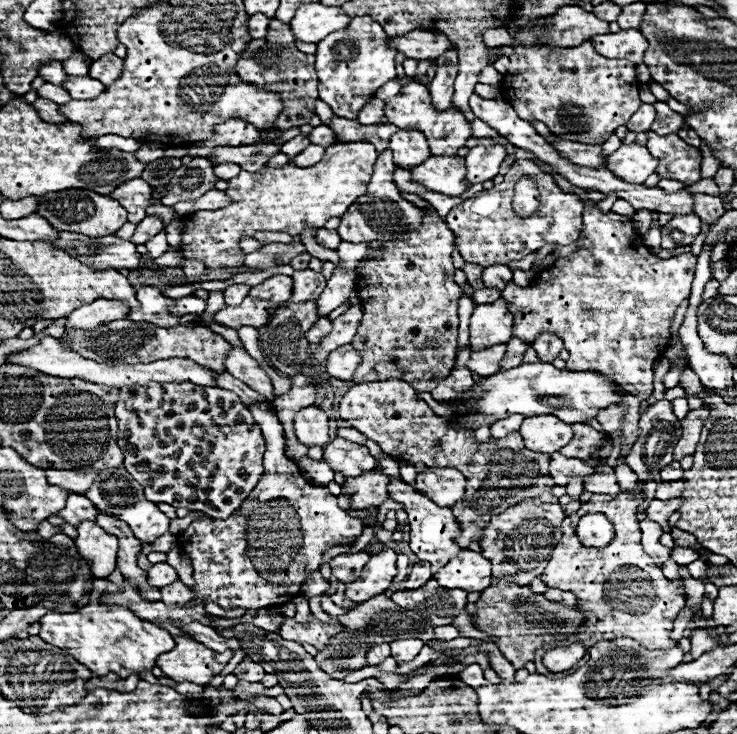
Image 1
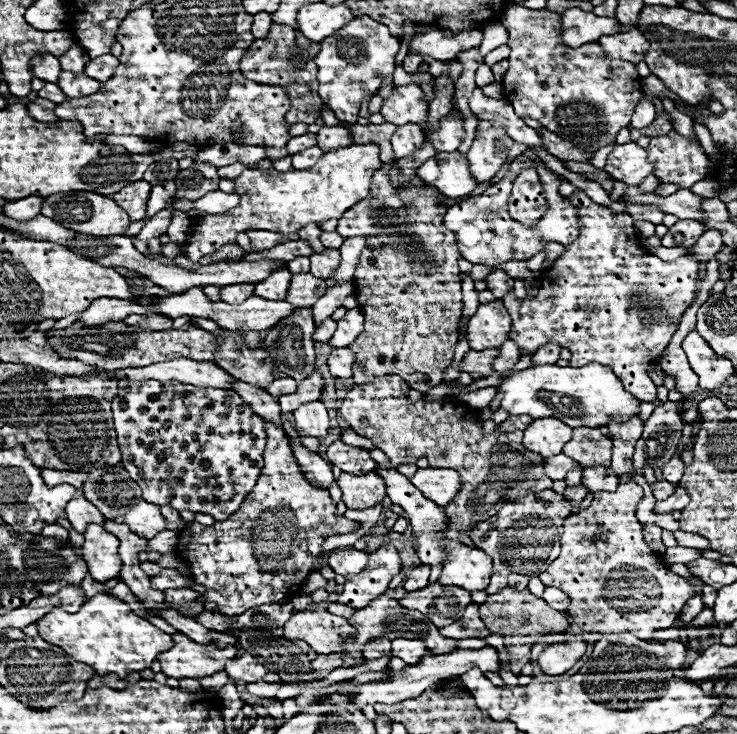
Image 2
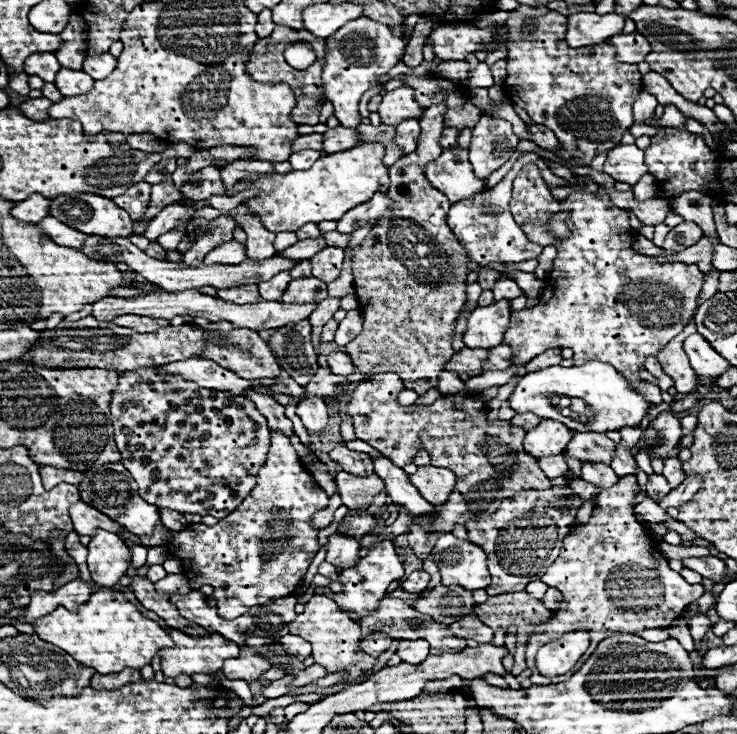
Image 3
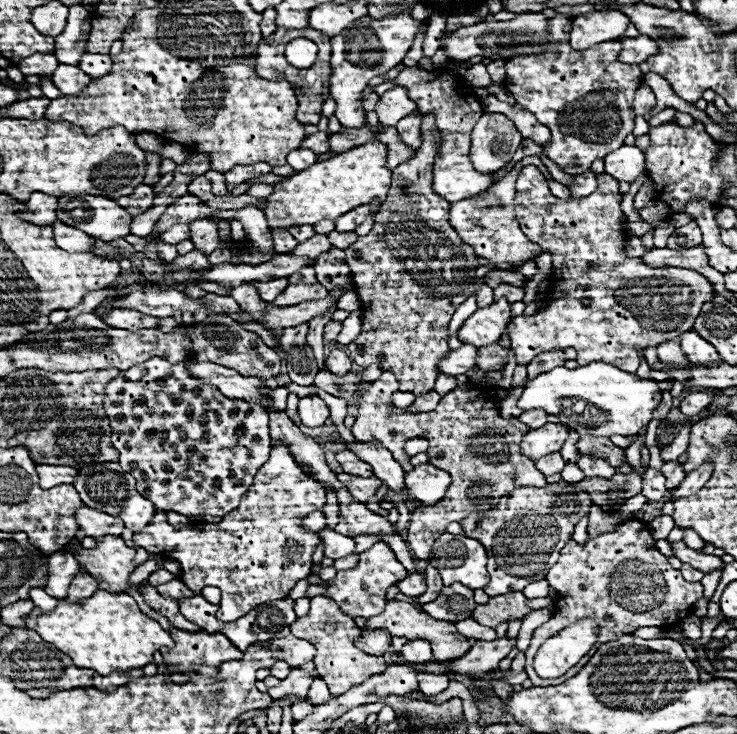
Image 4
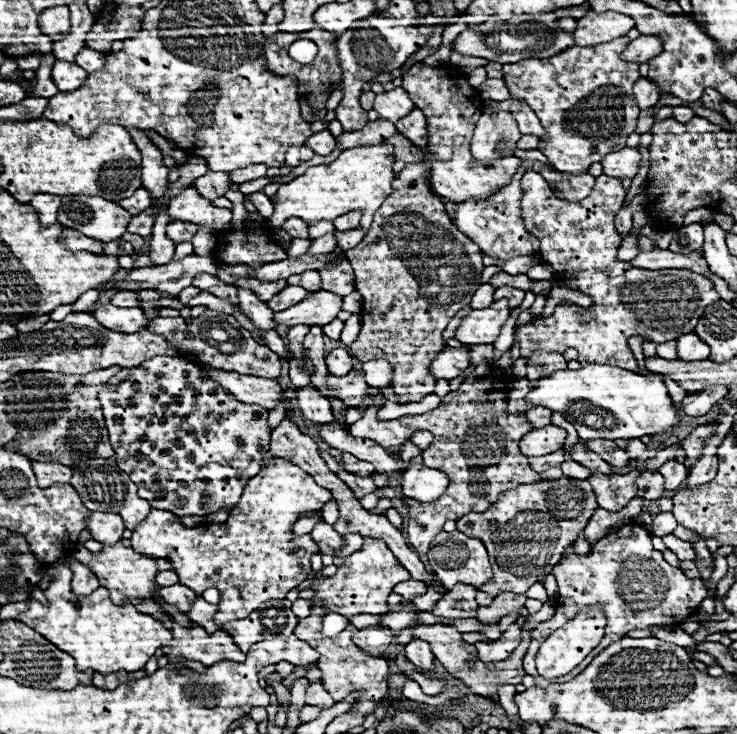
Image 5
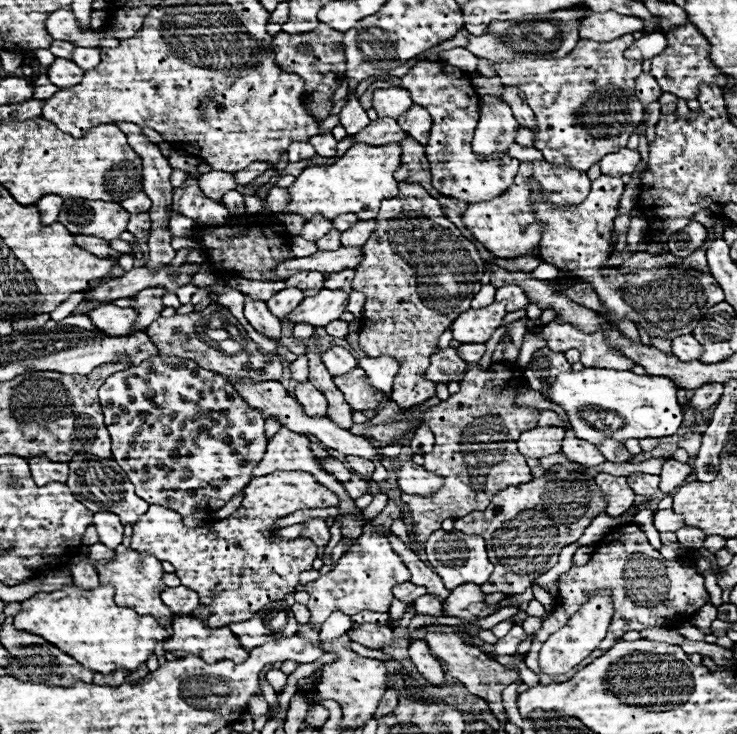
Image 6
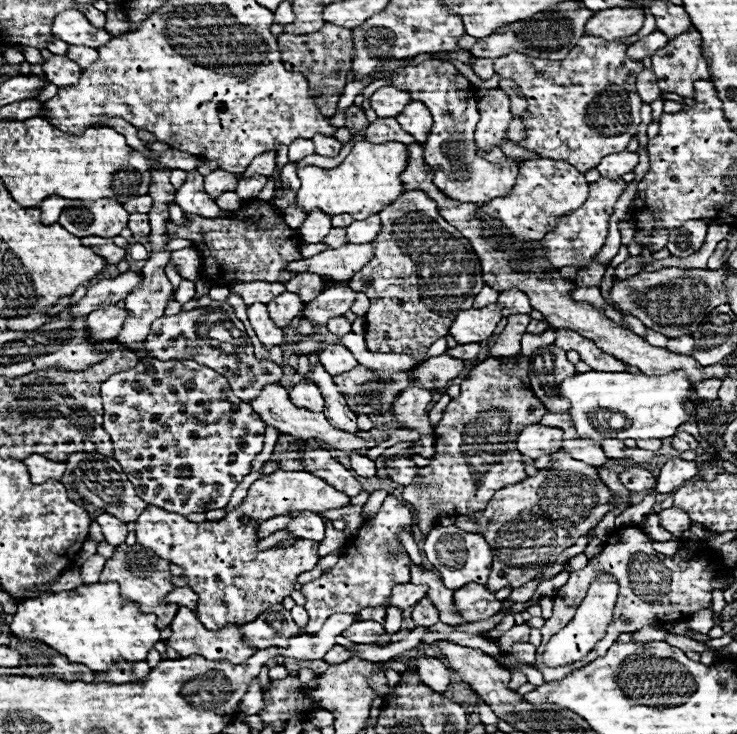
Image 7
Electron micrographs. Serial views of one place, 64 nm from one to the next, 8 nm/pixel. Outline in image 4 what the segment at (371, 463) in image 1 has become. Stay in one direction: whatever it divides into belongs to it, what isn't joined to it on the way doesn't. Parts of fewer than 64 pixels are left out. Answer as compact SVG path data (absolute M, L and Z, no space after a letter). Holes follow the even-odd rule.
M340 450L336 452L336 460L340 462L340 466L344 468L344 472L348 474L356 474L356 476L372 476L372 466L364 460L360 460L354 452L350 450Z

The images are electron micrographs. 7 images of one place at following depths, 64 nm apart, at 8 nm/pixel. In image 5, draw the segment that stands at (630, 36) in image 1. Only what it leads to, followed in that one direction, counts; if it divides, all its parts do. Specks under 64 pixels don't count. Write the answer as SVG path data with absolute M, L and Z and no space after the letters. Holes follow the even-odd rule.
M640 36L636 40L630 40L630 44L626 46L626 50L622 52L622 60L626 62L648 62L650 58L654 58L656 54L660 54L660 38L652 38L652 36Z

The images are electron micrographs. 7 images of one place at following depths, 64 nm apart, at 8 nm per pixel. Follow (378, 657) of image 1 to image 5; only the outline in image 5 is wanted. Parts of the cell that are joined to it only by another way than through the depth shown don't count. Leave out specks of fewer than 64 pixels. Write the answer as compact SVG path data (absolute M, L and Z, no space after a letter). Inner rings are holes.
M368 626L368 628L362 628L356 632L356 636L352 638L352 642L370 652L370 654L378 654L382 656L384 650L392 644L392 632L388 628L382 628L382 626Z

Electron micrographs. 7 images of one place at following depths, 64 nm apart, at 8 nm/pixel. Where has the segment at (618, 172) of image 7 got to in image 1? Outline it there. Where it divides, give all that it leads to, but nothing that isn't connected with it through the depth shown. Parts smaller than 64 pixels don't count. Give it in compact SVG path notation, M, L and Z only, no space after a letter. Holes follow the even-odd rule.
M622 144L608 156L608 170L632 184L644 184L650 174L656 172L656 158L650 156L646 146Z

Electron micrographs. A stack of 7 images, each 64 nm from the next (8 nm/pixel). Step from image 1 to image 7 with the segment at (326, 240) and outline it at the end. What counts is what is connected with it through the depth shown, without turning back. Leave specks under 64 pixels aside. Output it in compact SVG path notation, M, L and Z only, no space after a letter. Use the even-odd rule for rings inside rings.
M376 214L364 222L352 222L352 226L348 226L346 230L346 242L366 244L366 242L372 242L372 238L376 238L378 232L380 232L380 216Z

